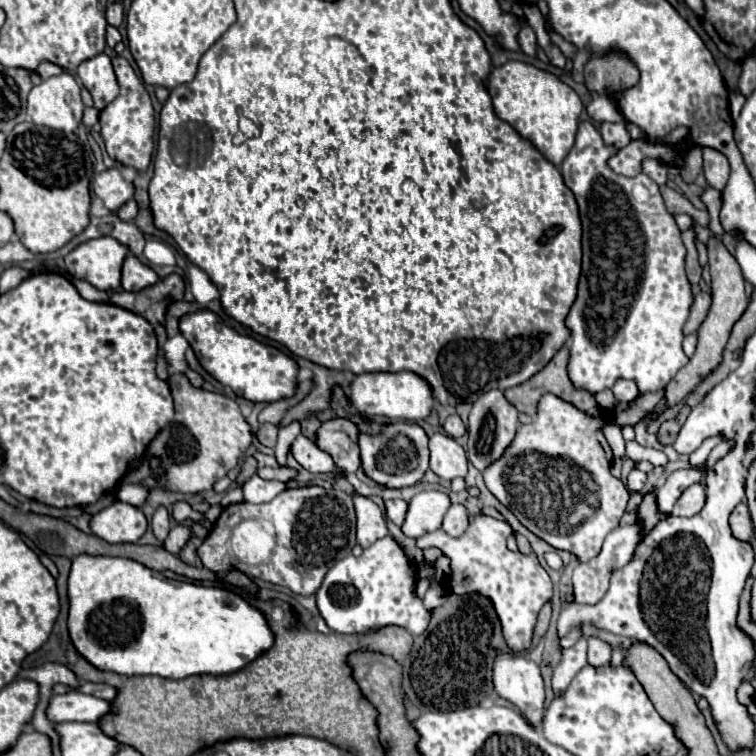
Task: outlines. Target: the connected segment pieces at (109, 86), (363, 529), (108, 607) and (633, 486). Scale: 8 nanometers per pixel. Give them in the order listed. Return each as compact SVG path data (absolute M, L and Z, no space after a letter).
M97 54L79 64L77 76L91 92L95 108L103 110L117 96L117 80L107 54Z
M355 494L353 502L357 512L357 544L361 548L369 548L375 540L389 534L385 526L385 516L371 498Z
M79 554L73 558L71 572L69 572L69 634L71 640L77 648L77 652L93 664L97 670L107 670L107 672L117 672L123 676L139 676L139 674L155 674L163 678L187 678L193 674L231 674L245 664L249 664L253 658L257 658L263 650L267 650L273 644L273 634L265 622L265 616L255 610L243 596L237 592L225 590L221 586L201 586L193 582L173 582L165 578L161 572L153 572L147 566L129 560L129 558L111 558L111 556L91 556L91 554Z
M633 468L629 472L629 478L627 478L627 486L631 492L641 492L643 486L645 486L645 480L647 480L647 474L641 472L639 468Z

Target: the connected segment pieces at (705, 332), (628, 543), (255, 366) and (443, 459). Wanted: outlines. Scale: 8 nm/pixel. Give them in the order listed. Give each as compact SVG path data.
M717 238L709 240L709 268L711 268L711 296L713 296L713 302L711 302L707 318L703 320L703 324L697 330L699 342L697 342L695 354L691 356L689 364L683 366L675 374L675 378L665 386L667 406L677 406L679 402L683 402L685 396L689 396L701 384L701 380L721 362L721 352L723 352L725 342L729 338L729 330L733 328L733 322L745 312L745 306L749 302L747 292L745 292L745 284L743 284L741 268L737 264L737 260L725 250L725 246Z
M629 524L629 526L623 526L623 528L615 528L603 542L603 548L601 552L591 558L589 562L581 562L575 572L573 572L573 592L575 592L575 602L577 604L597 604L603 596L605 596L605 590L609 588L609 576L619 570L621 566L625 566L633 552L635 552L635 546L639 544L641 536L637 534L637 524Z
M211 310L185 314L179 322L179 330L191 344L193 352L197 354L199 364L215 380L229 386L239 398L245 398L251 402L275 402L275 400L293 396L297 364L279 348L267 346L251 336L241 336Z
M433 434L429 438L431 450L431 470L443 478L453 480L457 476L467 476L467 456L465 450L447 434Z

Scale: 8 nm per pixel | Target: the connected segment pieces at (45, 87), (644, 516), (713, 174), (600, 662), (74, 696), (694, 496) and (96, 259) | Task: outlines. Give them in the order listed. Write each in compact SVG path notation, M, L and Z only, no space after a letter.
M69 72L37 84L27 98L27 114L37 126L73 132L83 118L79 84Z
M655 490L647 492L647 494L643 496L643 502L641 502L639 508L637 508L637 522L639 522L639 526L641 526L641 536L647 536L647 534L651 532L651 528L653 528L661 518L665 518L665 516L667 516L667 514L659 512L659 508L657 508Z
M703 148L703 162L705 162L703 174L707 178L707 184L721 192L725 188L725 184L727 184L727 178L729 178L727 158L723 154L717 154L717 150Z
M589 638L589 664L593 668L605 666L611 660L611 648L609 644L597 640L597 638Z
M69 692L61 696L51 696L47 706L47 720L51 722L97 722L111 710L111 702L99 700L89 694Z
M701 484L689 486L673 506L673 516L695 516L705 506L705 488Z
M101 236L71 250L65 256L65 268L73 278L85 280L97 290L115 292L121 288L121 264L125 256L125 246L115 238Z

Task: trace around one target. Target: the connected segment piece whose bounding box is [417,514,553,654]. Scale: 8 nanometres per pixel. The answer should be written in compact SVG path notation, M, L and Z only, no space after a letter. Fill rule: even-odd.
M479 514L471 518L465 534L459 538L453 538L443 530L435 530L417 538L417 546L421 550L439 548L443 556L449 558L449 574L445 576L443 584L451 594L481 594L491 600L503 628L505 644L511 648L511 652L519 654L531 646L539 610L553 600L553 582L547 570L539 564L535 552L521 554L507 548L507 538L511 532L513 530L507 522Z

